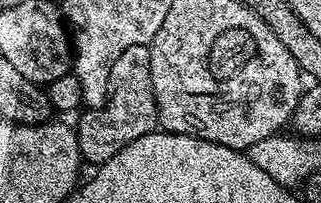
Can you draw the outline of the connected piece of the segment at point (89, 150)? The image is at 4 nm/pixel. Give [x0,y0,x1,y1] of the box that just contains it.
[75,45,158,167]

